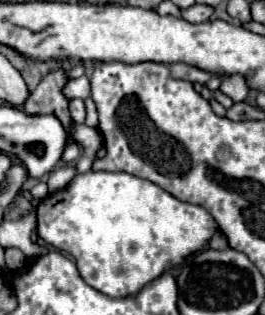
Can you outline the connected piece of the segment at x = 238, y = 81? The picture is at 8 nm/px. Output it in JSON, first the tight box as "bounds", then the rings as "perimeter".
{"bounds":[219,74,249,102],"perimeter":[[[227,74],[227,76],[219,76],[221,78],[221,86],[219,90],[223,94],[227,94],[233,102],[245,102],[245,98],[249,96],[249,84],[245,80],[245,76],[241,74]]]}

